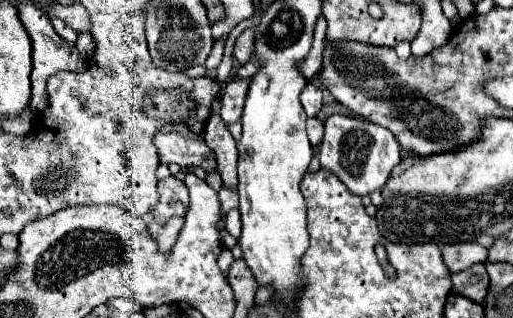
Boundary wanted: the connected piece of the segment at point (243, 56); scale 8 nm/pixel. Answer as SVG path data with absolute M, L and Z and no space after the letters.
M245 28L235 46L233 46L233 56L237 58L239 64L245 64L251 60L251 54L253 54L253 36L255 36L255 28Z

